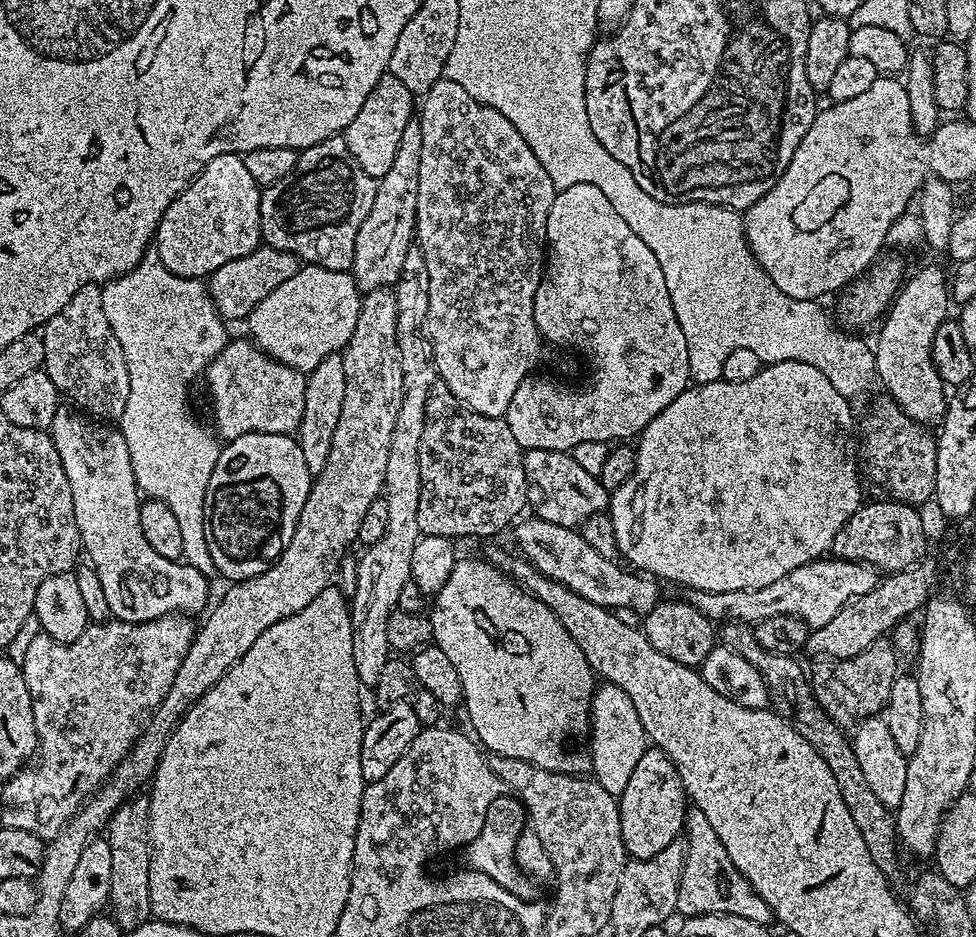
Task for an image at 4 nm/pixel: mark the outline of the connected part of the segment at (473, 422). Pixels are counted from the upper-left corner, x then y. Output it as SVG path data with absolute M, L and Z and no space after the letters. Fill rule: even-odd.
M439 378L430 390L430 398L426 398L424 421L426 430L422 430L420 447L422 496L418 498L421 537L492 536L511 525L519 512L528 508L528 487L524 452L514 442L508 423L499 416L470 410Z

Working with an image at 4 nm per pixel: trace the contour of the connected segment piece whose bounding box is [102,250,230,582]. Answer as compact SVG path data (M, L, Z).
M155 250L145 252L134 270L103 285L102 310L106 310L106 322L110 322L110 330L114 330L118 346L122 346L122 354L126 354L126 370L130 374L130 394L126 398L126 410L120 415L118 427L126 438L126 446L130 446L136 487L145 497L161 500L170 506L182 533L183 563L194 566L194 570L202 573L209 582L215 581L220 571L218 566L214 566L214 558L210 558L210 546L206 546L204 499L222 444L209 425L208 429L192 417L189 402L180 401L180 396L190 396L191 384L207 373L212 359L228 343L230 333L224 329L225 321L208 293L207 283L200 278L191 280L170 274L162 266L162 258Z

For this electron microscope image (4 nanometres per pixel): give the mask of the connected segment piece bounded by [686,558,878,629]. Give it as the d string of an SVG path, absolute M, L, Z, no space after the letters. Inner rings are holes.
M821 558L803 564L790 574L784 574L768 586L746 590L722 590L721 592L699 592L687 589L686 599L706 618L713 622L755 624L778 614L790 614L807 622L809 629L821 628L833 620L835 614L862 594L869 593L878 583L877 573L868 565L851 560Z

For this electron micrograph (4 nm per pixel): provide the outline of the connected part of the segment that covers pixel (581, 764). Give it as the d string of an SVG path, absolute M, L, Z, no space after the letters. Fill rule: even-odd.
M460 558L454 570L450 570L446 586L431 601L430 615L433 641L450 658L454 670L458 670L458 678L462 678L462 708L468 711L471 731L492 756L521 759L558 773L589 771L588 730L592 722L592 694L598 680L590 662L586 662L586 654L582 654L578 642L570 638L566 626L562 626L550 606L524 591L487 559Z

